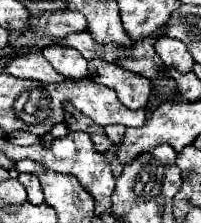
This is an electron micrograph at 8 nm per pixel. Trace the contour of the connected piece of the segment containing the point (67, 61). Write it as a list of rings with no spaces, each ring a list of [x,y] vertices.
[[[51,45],[51,47],[45,47],[41,53],[53,65],[53,69],[63,77],[67,79],[87,77],[87,59],[77,49],[71,49],[65,45]]]

